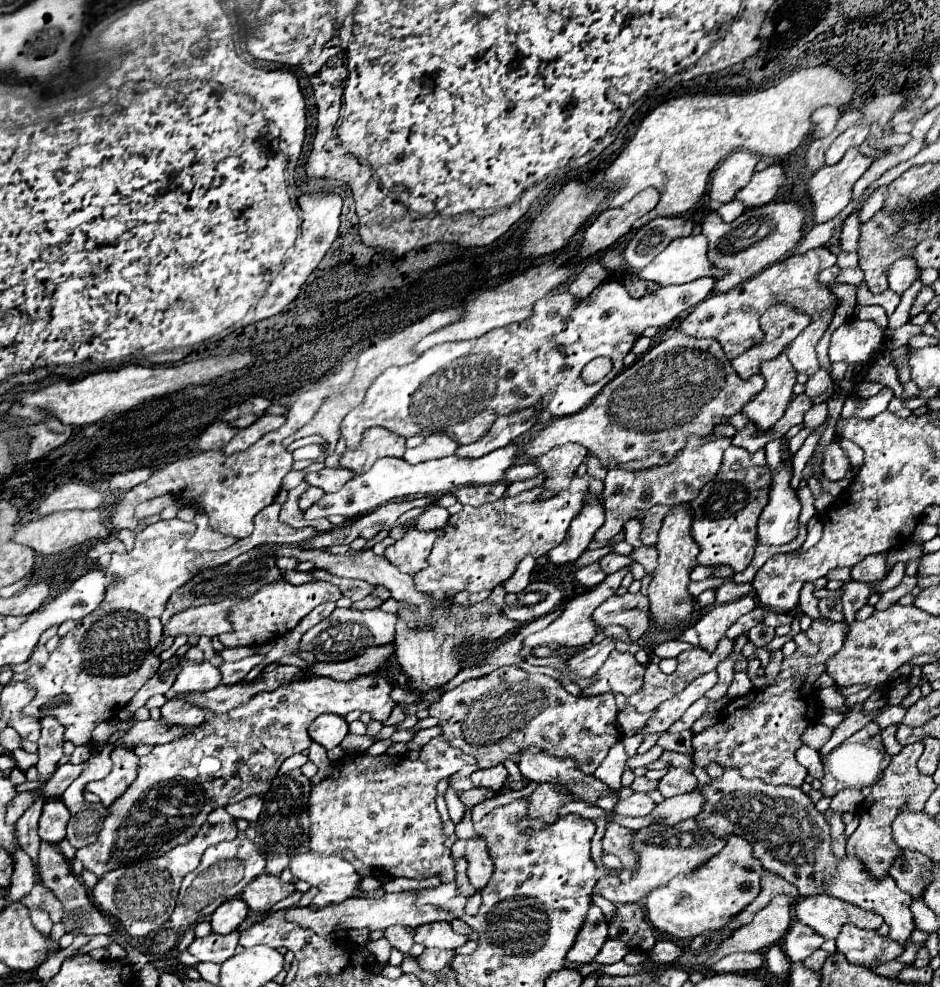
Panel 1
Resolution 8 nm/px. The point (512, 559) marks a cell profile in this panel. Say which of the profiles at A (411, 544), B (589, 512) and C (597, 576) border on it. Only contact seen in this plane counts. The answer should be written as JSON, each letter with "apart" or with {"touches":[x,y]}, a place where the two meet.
{"A":{"touches":[431,551]},"B":{"touches":[569,525]},"C":"apart"}

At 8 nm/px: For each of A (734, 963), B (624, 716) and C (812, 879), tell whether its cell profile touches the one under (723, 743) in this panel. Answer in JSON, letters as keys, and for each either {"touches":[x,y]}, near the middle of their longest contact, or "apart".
{"A":"apart","B":"apart","C":{"touches":[760,778]}}

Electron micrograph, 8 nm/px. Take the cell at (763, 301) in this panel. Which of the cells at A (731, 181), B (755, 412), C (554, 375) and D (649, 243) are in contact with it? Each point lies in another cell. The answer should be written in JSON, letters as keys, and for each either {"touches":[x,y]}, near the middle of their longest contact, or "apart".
{"A":"apart","B":{"touches":[790,361]},"C":{"touches":[698,304]},"D":"apart"}

